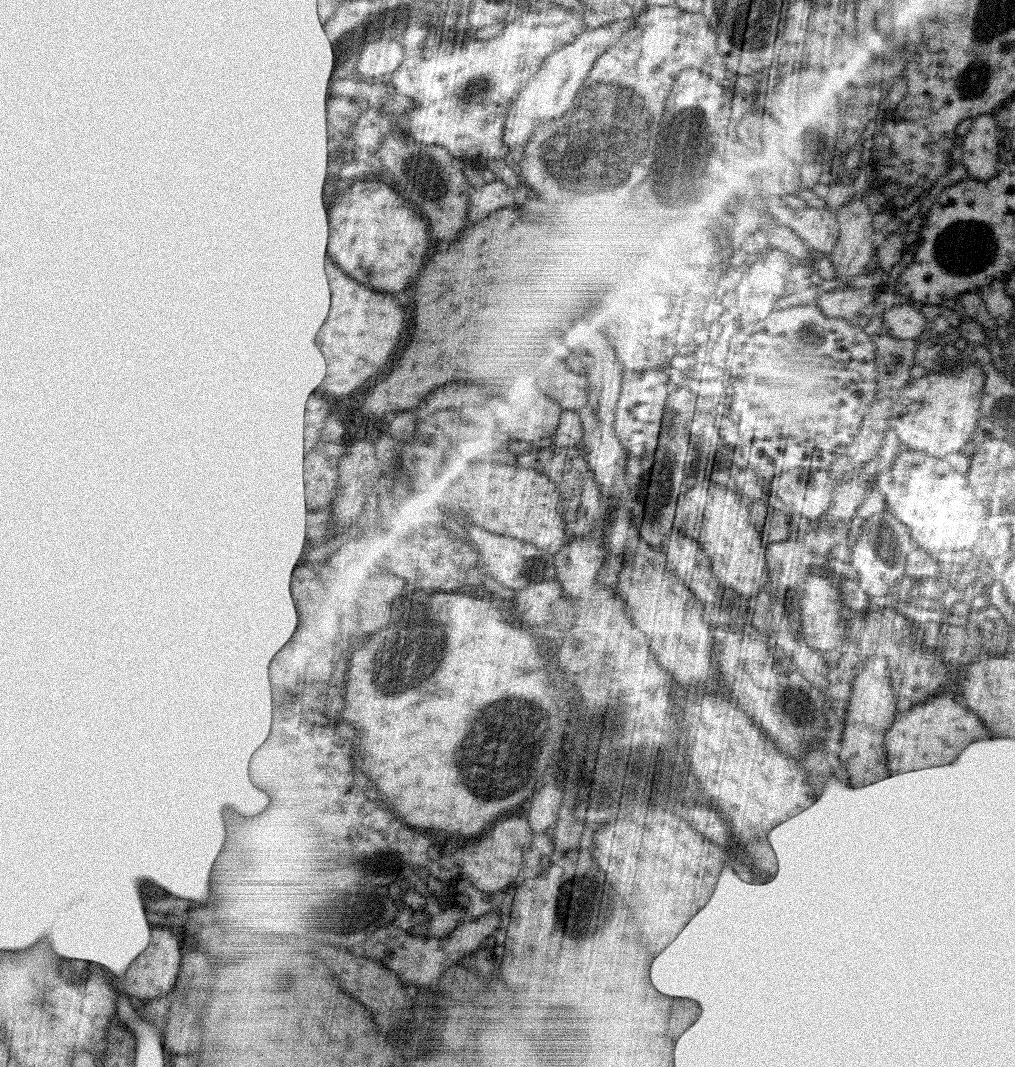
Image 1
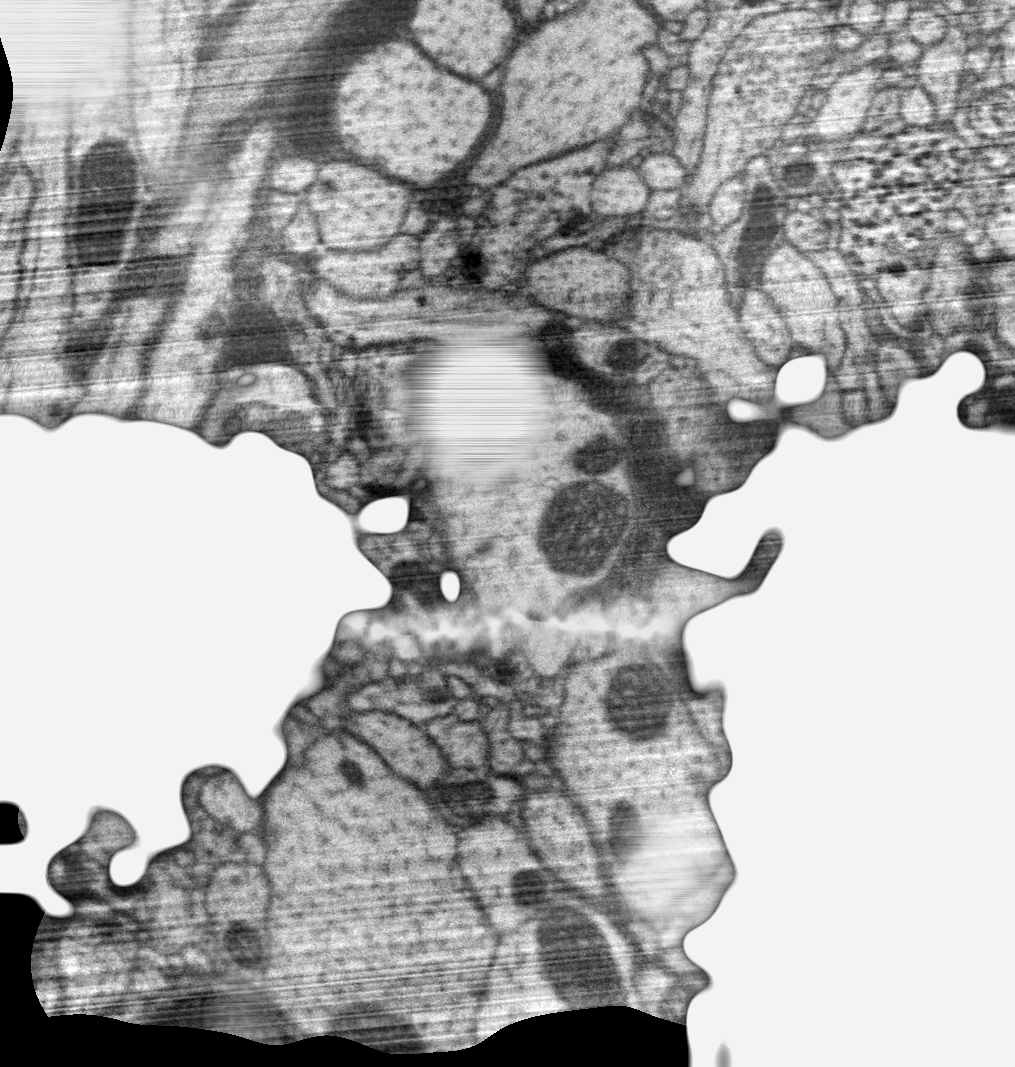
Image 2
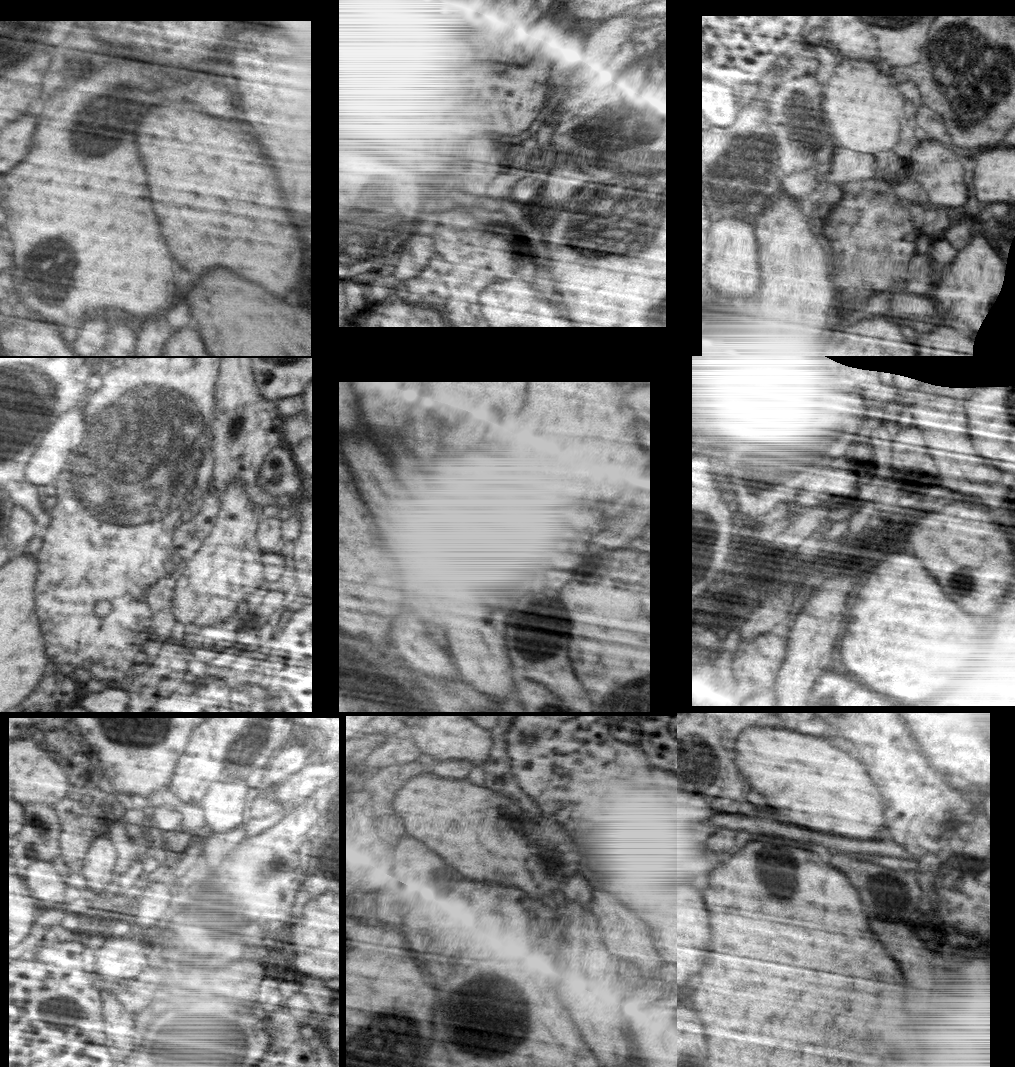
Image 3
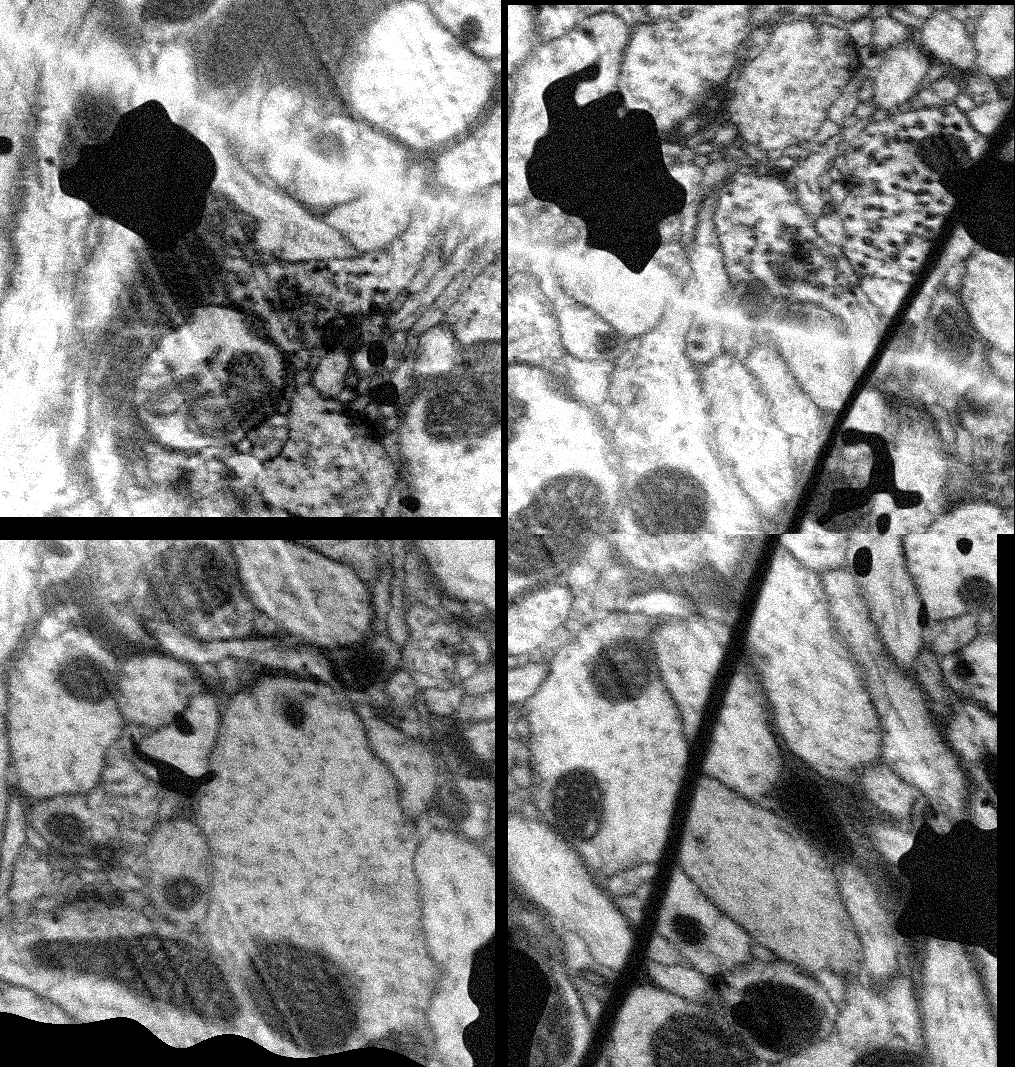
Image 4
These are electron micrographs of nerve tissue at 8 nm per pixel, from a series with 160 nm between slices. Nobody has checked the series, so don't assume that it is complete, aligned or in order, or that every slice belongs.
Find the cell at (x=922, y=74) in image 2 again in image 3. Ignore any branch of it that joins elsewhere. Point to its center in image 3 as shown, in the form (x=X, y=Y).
(x=99, y=864)

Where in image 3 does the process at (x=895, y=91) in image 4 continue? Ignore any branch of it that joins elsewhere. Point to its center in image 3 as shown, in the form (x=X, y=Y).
(x=13, y=911)

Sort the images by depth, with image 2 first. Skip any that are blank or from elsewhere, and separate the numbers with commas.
2, 1, 4, 3

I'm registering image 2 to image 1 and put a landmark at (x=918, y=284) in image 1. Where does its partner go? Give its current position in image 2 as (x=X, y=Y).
(x=1011, y=75)

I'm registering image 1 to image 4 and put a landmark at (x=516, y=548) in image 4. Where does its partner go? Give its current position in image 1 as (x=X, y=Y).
(x=481, y=782)

